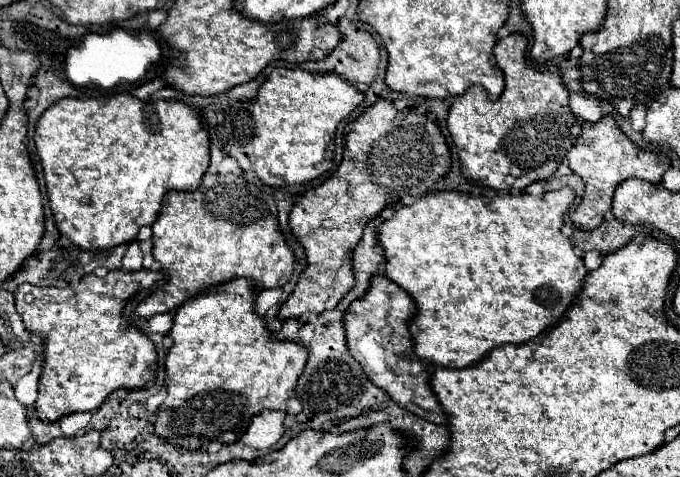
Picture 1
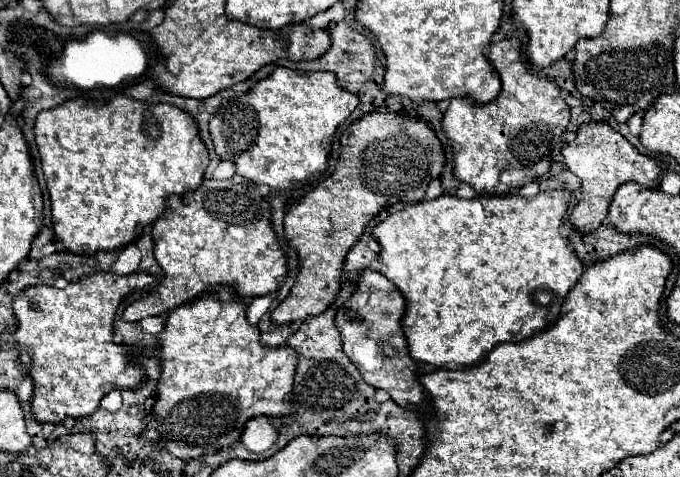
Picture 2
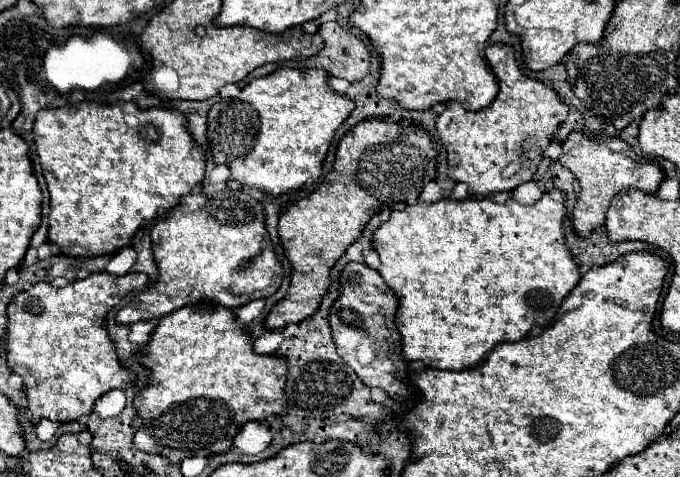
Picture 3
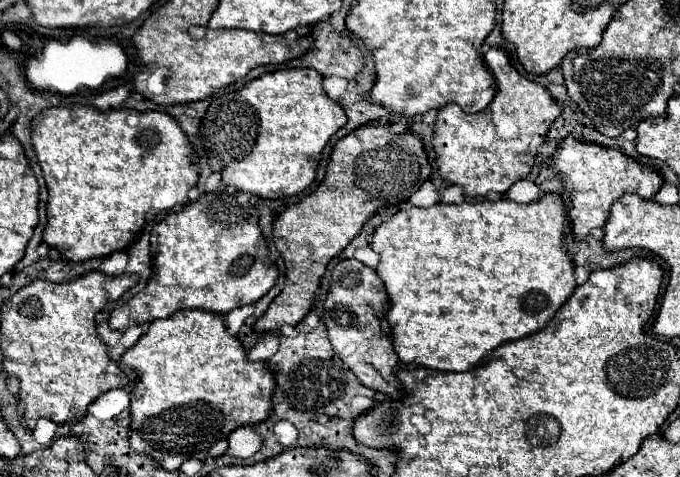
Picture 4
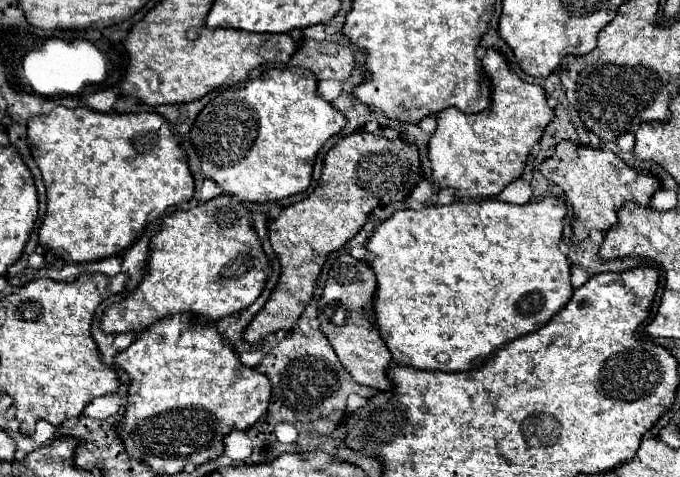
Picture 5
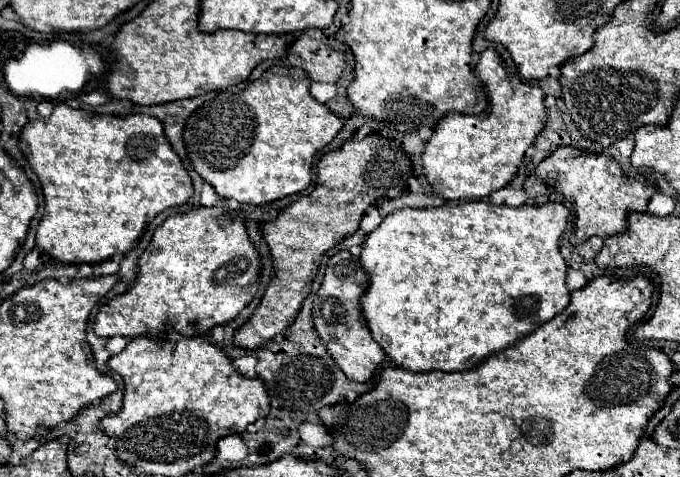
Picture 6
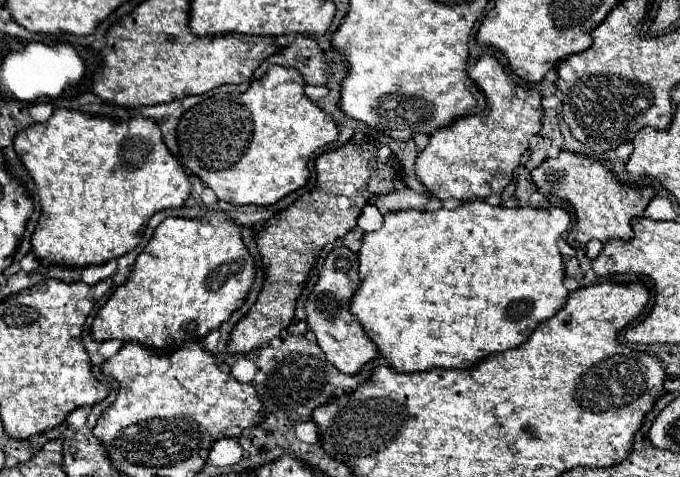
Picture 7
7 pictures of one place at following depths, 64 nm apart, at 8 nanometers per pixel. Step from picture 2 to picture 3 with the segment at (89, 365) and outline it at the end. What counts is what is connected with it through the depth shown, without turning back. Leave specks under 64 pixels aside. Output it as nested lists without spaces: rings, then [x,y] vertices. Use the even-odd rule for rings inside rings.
[[[96,272],[63,288],[38,282],[12,298],[6,332],[8,366],[24,380],[28,410],[34,424],[42,418],[58,424],[78,420],[92,412],[100,396],[114,388],[124,390],[136,380],[130,370],[122,368],[104,320],[124,294],[148,282],[150,278],[140,272],[130,272],[126,276]]]

